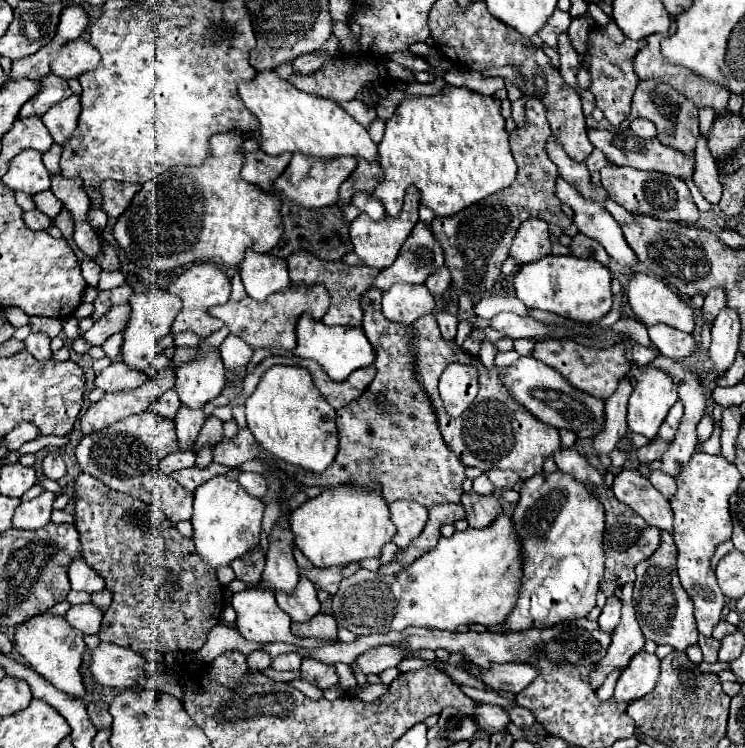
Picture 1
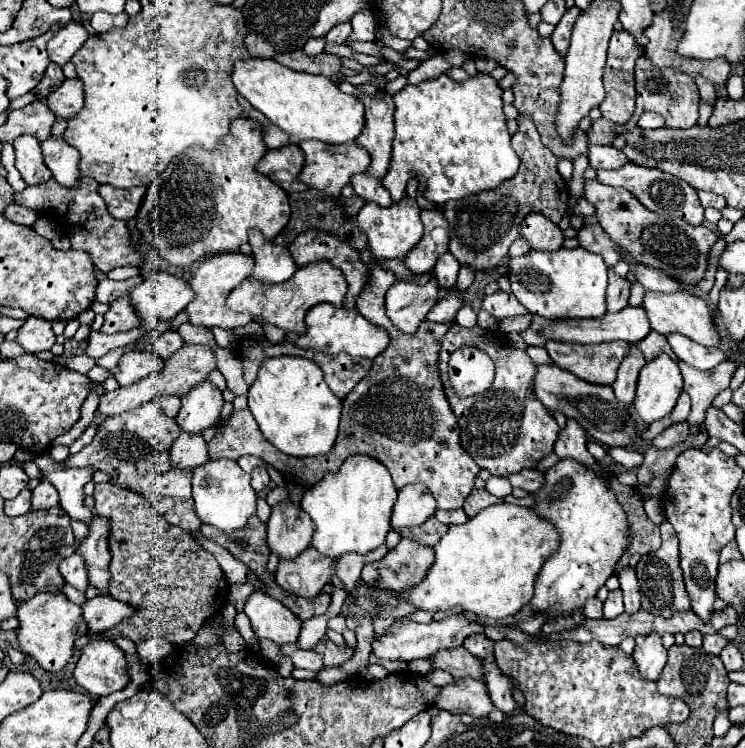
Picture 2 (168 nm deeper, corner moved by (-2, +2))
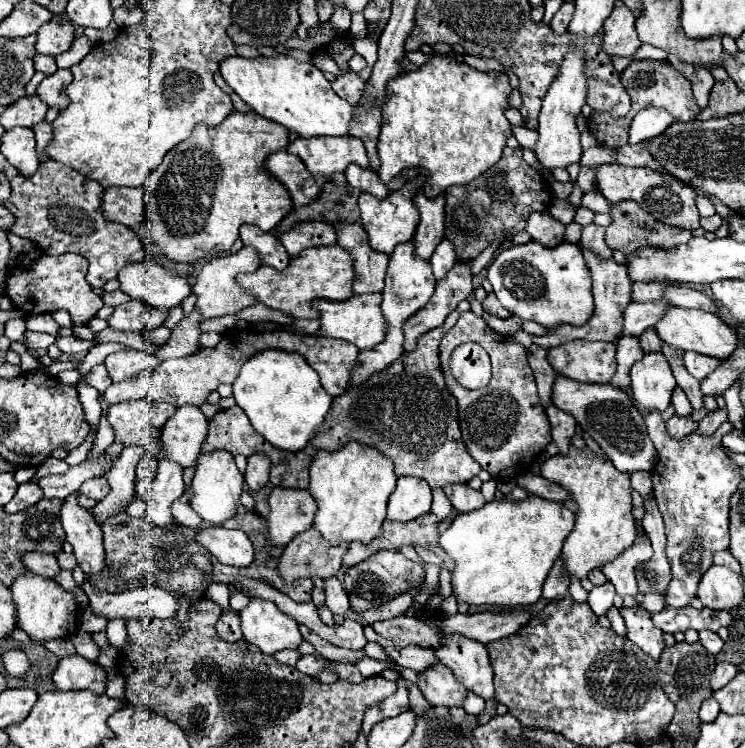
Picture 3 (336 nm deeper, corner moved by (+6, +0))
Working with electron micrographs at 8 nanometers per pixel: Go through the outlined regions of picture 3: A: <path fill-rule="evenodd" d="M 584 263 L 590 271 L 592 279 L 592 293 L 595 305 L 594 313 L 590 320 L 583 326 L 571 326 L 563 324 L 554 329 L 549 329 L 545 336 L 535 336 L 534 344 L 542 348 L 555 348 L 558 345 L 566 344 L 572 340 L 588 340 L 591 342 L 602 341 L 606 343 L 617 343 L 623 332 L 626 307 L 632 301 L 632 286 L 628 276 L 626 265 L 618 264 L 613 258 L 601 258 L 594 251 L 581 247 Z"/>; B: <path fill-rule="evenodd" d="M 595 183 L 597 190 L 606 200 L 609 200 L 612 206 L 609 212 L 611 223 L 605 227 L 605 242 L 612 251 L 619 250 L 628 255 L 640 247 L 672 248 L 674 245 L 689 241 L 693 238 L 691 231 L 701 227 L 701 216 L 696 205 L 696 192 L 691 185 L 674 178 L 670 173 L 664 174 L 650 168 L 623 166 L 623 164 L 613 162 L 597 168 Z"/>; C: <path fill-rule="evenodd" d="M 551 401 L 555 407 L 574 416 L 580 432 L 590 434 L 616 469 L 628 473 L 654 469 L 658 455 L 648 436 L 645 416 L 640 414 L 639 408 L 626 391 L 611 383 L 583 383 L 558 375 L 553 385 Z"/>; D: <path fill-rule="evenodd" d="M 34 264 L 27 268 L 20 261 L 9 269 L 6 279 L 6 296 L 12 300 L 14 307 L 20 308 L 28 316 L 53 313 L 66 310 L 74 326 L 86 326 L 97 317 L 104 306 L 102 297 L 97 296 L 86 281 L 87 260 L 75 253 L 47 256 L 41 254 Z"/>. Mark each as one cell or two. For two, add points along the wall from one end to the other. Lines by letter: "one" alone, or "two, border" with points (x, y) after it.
A: one
B: two, border (611, 204), (630, 199), (663, 223), (682, 227), (690, 231)
C: one
D: one

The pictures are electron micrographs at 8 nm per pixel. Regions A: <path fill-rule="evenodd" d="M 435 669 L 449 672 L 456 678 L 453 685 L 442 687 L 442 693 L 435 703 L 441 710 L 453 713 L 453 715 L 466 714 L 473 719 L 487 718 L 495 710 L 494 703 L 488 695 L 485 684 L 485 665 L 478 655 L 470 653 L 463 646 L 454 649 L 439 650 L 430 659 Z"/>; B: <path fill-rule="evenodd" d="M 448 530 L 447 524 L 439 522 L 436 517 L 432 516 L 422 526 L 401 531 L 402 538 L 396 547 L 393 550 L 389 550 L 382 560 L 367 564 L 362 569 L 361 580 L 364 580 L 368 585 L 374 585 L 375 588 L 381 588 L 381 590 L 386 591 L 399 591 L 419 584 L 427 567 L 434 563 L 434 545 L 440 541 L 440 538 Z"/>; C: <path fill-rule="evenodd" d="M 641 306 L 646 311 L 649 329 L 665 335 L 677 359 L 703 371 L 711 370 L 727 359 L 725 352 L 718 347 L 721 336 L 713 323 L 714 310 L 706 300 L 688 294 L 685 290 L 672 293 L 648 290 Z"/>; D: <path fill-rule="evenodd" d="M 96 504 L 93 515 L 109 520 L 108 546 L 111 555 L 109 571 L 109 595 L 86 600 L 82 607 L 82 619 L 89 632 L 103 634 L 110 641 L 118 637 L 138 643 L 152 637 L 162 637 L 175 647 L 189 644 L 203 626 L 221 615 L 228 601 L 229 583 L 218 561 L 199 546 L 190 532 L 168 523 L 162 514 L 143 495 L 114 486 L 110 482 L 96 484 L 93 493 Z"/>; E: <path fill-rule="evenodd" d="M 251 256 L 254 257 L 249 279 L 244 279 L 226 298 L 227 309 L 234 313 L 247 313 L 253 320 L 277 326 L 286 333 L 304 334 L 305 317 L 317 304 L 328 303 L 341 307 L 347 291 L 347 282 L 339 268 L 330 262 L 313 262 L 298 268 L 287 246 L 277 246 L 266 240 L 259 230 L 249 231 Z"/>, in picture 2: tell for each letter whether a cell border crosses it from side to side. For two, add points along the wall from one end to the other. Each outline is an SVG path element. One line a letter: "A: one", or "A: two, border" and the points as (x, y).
A: two, border (456, 679), (472, 677), (475, 680), (484, 682)
B: two, border (402, 537), (412, 537), (432, 547)
C: two, border (664, 334), (678, 332), (697, 343), (717, 347)
D: two, border (108, 595), (129, 604), (133, 611), (102, 633)
E: two, border (298, 268), (288, 279), (276, 284), (261, 284), (257, 280), (249, 279)

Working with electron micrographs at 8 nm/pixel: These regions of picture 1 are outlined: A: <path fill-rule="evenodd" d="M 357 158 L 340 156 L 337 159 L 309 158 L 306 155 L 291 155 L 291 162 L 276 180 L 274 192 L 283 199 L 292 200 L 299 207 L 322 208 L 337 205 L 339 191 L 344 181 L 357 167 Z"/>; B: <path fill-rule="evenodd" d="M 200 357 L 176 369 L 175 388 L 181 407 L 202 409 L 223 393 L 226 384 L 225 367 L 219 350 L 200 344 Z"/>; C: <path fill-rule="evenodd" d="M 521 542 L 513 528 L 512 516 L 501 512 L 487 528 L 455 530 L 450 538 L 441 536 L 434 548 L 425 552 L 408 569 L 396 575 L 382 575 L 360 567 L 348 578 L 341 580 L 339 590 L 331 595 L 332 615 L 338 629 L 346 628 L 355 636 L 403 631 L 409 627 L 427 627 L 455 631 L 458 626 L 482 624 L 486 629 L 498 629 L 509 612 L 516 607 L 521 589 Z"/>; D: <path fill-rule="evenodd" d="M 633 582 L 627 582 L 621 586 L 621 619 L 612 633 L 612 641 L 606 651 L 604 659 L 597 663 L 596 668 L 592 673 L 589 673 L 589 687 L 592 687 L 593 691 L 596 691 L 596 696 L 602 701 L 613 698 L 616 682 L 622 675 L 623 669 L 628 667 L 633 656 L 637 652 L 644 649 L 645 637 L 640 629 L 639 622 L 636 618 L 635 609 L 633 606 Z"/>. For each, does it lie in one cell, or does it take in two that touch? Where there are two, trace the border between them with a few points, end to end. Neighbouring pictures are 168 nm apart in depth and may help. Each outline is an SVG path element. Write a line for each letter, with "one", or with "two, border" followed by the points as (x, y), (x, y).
A: one
B: one
C: one
D: two, border (622, 670), (620, 668), (614, 669), (596, 691)

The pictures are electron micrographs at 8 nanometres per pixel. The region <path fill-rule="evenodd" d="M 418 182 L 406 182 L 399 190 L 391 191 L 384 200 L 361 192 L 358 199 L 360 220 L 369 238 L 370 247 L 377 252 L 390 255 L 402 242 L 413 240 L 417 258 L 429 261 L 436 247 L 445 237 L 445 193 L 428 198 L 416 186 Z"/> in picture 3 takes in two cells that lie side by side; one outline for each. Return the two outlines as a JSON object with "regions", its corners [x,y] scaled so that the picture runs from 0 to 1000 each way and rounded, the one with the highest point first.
{"regions":[[[[548,242],[536,254],[525,255],[515,267],[509,267],[499,259],[485,257],[481,266],[483,279],[482,298],[491,307],[497,330],[506,337],[523,341],[534,326],[556,320],[556,311],[558,311],[558,303],[564,294],[564,282],[561,282],[554,266],[557,259],[564,257],[558,246],[561,243]]],[[[566,255],[557,259],[556,273],[564,282],[564,294],[556,311],[557,341],[576,349],[585,330],[597,317],[597,258],[574,265]]]]}

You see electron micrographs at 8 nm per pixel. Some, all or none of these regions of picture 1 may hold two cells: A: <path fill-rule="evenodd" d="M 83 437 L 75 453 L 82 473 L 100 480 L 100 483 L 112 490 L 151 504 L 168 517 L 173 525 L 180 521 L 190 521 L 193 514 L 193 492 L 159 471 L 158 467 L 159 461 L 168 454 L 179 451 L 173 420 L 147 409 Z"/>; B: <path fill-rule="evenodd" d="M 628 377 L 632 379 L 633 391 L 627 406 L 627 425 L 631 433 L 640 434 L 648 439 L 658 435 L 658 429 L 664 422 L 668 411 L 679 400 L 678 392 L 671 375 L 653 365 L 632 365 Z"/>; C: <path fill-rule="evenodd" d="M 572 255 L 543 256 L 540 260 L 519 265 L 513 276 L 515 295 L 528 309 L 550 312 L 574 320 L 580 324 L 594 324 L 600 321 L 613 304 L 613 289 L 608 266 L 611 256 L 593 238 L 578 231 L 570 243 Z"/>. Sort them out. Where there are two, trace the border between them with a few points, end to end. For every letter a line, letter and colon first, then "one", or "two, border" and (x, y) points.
A: one
B: one
C: two, border (572, 255), (582, 258), (593, 258), (607, 267)

